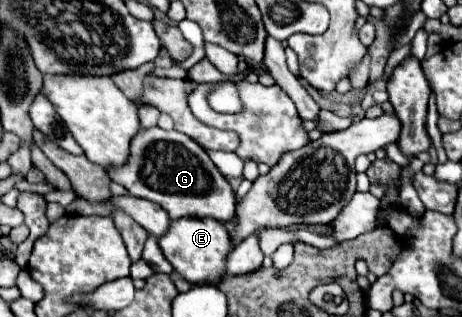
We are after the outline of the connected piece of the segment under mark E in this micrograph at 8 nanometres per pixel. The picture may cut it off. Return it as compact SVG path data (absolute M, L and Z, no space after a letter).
M190 216L172 220L168 232L158 238L158 244L164 250L166 260L190 284L212 282L212 278L220 278L220 274L224 272L226 256L232 248L228 230L224 228L222 222L218 222L214 218L190 218Z

